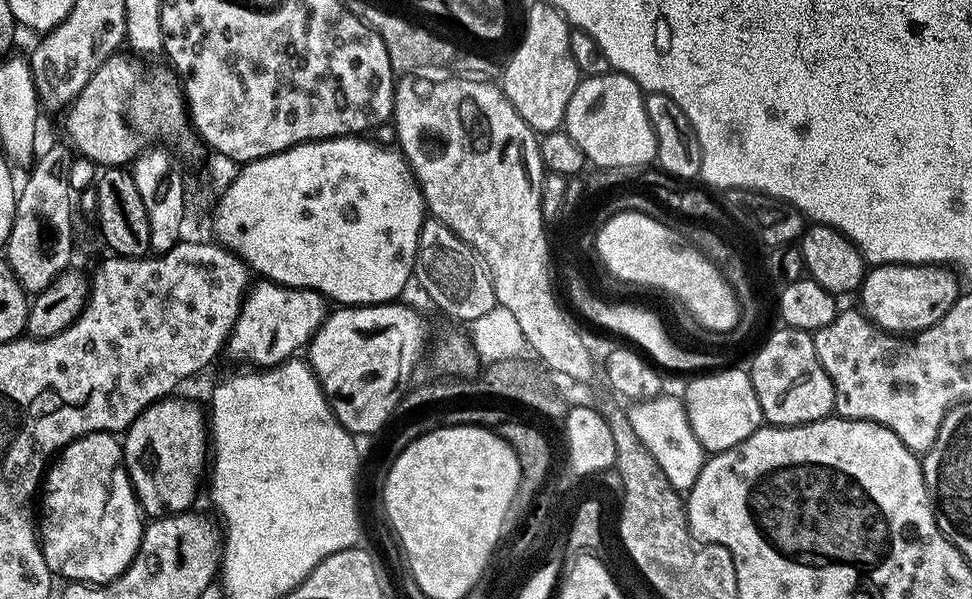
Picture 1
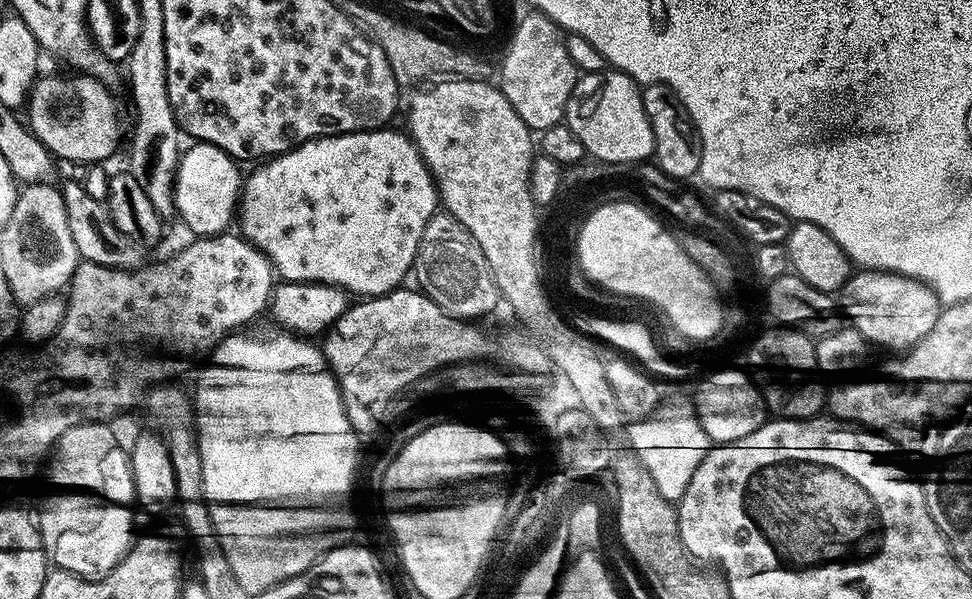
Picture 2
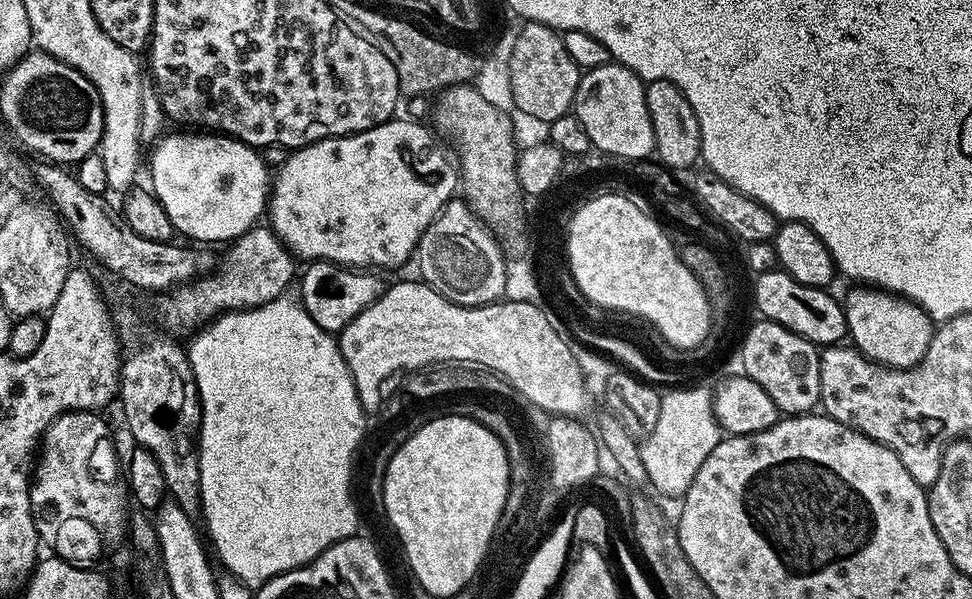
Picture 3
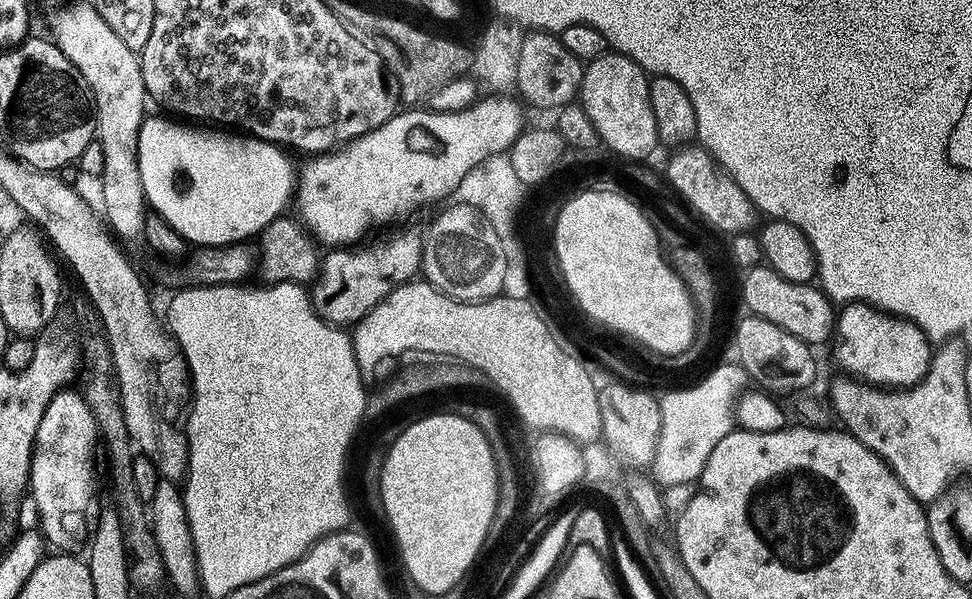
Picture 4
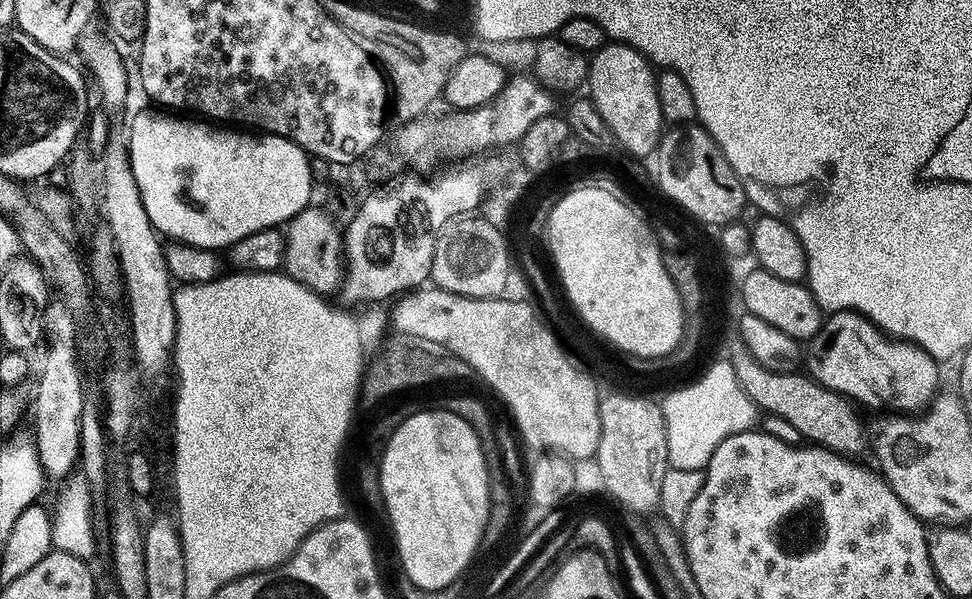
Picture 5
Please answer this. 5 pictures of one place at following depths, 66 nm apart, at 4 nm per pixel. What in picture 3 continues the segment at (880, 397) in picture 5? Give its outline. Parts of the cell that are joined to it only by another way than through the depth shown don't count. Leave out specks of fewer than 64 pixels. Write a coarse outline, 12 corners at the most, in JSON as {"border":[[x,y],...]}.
{"border":[[852,286],[848,336],[866,359],[913,368],[934,321],[913,300]]}

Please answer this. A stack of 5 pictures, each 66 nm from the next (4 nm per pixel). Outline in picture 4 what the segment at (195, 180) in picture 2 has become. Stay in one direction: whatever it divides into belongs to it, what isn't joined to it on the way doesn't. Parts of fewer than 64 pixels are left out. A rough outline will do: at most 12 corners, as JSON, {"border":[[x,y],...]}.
{"border":[[149,115],[147,207],[189,245],[247,241],[294,164],[251,134]]}

